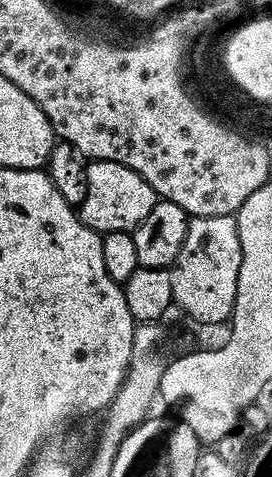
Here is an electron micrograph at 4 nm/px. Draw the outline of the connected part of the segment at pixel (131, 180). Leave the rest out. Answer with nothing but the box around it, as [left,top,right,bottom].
[79,160,159,234]

